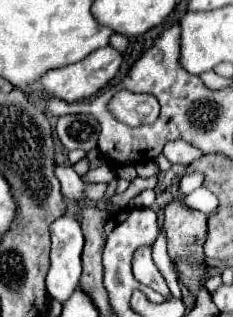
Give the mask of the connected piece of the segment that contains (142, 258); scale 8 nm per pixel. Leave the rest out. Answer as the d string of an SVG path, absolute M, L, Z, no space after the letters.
M139 248L133 256L133 276L139 284L153 288L155 292L159 292L161 296L169 296L169 288L165 284L165 280L161 278L157 266L153 264L151 258L151 248Z

